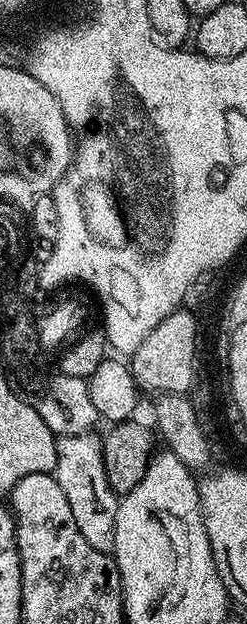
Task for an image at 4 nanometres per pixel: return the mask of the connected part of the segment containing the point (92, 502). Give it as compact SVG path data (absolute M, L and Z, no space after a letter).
M89 432L79 437L59 437L55 442L57 463L53 476L61 491L65 491L65 499L69 499L69 507L73 511L73 519L77 519L81 535L85 535L97 551L111 553L115 547L115 516L120 498L113 487L109 487L103 462L103 442L95 436L94 432Z

